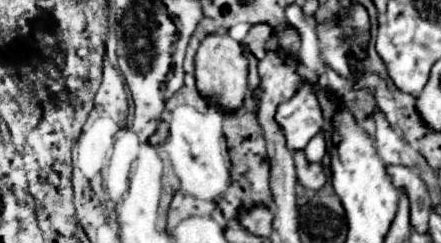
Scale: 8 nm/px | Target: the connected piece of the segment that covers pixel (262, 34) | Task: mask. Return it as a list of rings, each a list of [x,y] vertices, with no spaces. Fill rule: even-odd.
[[[253,25],[251,29],[249,29],[249,33],[247,33],[247,37],[243,39],[243,45],[245,45],[245,49],[251,53],[251,55],[255,55],[259,61],[261,61],[261,57],[267,53],[267,49],[265,49],[265,41],[269,39],[269,35],[271,35],[271,29],[269,29],[269,25]]]

